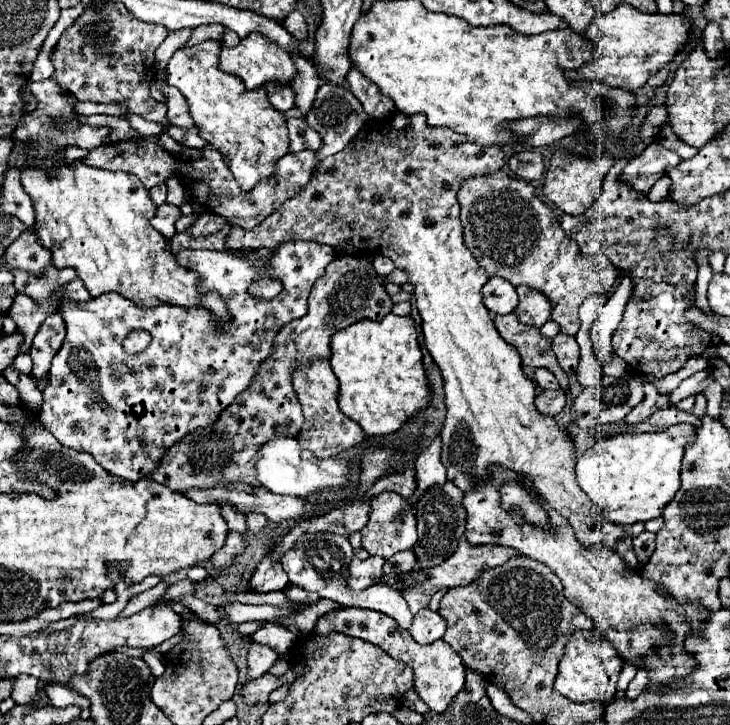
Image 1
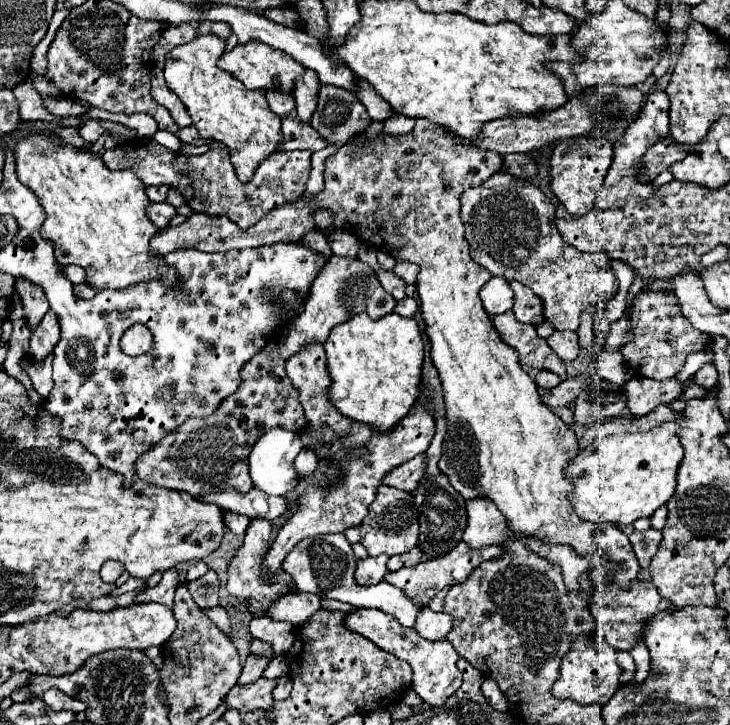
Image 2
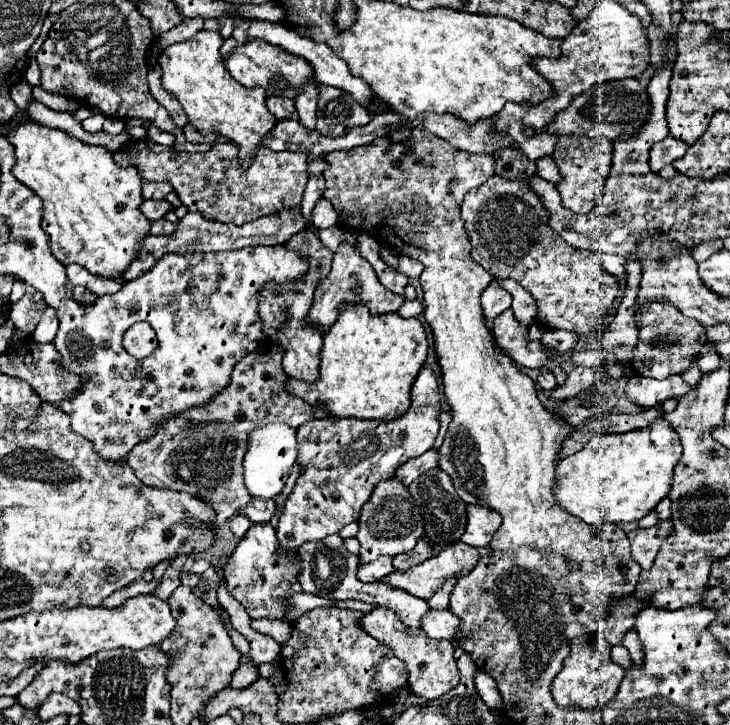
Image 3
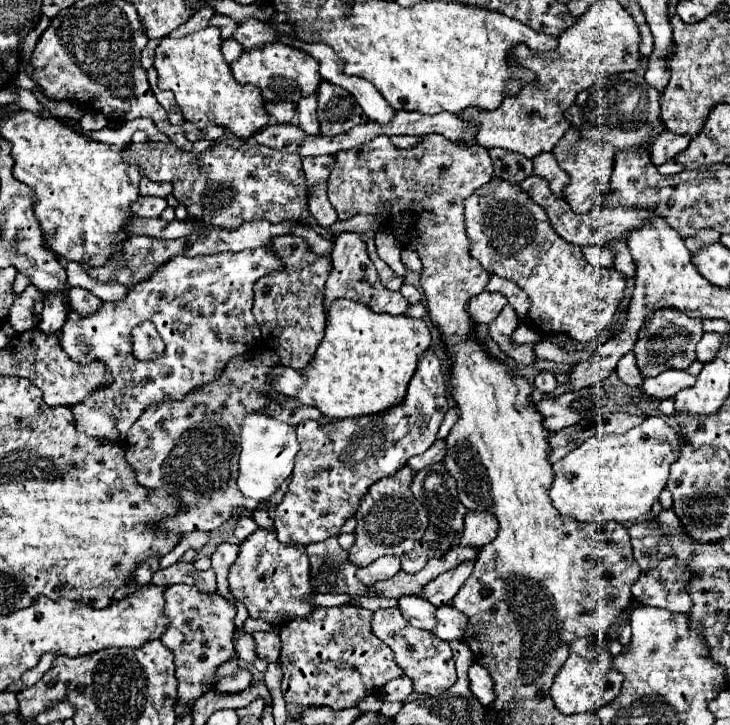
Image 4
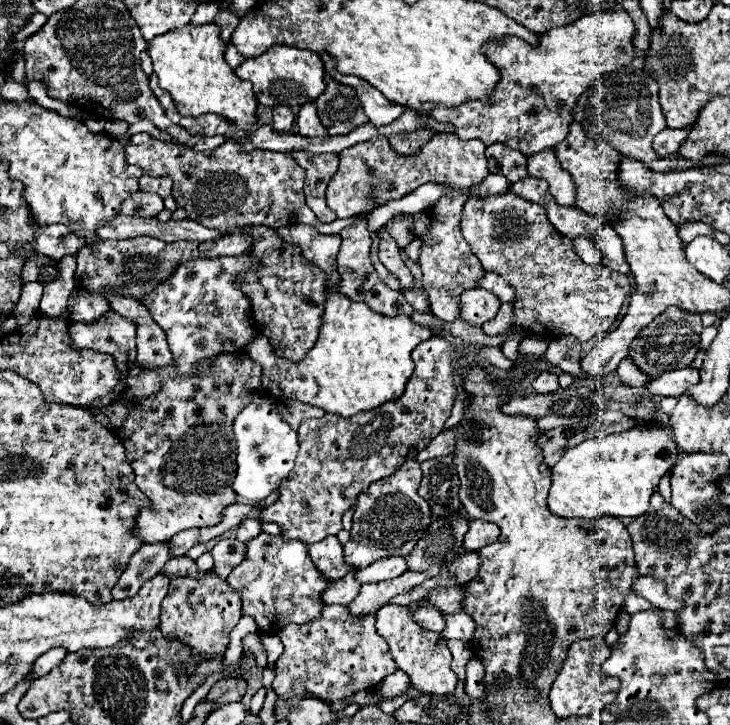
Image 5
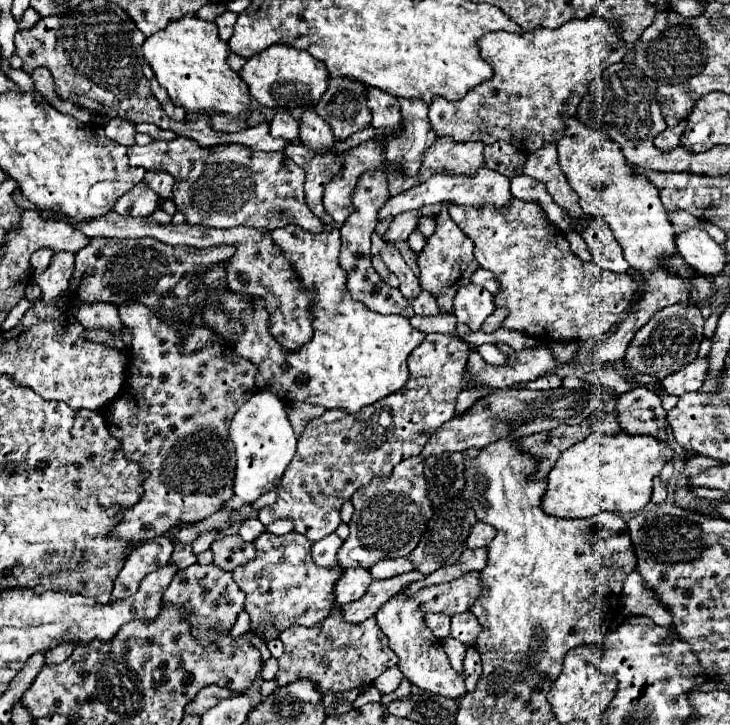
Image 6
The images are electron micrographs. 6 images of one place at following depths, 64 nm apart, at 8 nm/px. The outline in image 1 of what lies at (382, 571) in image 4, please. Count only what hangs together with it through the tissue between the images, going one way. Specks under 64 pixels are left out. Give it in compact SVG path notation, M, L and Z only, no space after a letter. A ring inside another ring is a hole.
M370 556L366 560L354 558L352 560L352 568L350 568L348 586L356 588L356 590L364 590L368 586L378 584L380 578L384 576L384 572L382 572L384 562L386 562L386 558L380 558L380 556L374 556L374 558Z

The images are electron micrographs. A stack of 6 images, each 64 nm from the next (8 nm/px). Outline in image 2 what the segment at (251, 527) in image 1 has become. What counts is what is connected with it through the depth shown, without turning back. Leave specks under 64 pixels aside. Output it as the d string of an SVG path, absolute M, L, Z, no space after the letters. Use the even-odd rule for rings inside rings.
M252 520L248 530L246 530L242 546L238 548L236 556L232 558L232 562L228 566L228 582L226 582L228 594L242 600L242 604L254 616L266 616L268 608L272 604L276 604L276 600L280 600L280 596L286 596L288 592L292 592L294 586L296 586L288 572L284 572L284 570L278 570L278 572L264 570L264 558L270 550L270 546L268 546L270 536L272 536L272 524L268 520Z

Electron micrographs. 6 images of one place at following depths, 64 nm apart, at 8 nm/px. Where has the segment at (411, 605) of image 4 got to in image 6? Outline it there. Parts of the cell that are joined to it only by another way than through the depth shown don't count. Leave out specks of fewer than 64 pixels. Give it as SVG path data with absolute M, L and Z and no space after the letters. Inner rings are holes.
M432 614L428 616L428 626L436 638L450 636L450 616L446 614Z

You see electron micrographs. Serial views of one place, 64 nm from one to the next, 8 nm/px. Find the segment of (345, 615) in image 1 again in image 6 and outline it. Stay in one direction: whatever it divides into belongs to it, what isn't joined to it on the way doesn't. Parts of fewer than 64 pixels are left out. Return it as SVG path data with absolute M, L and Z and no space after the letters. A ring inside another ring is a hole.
M472 570L462 574L460 578L454 578L452 582L436 584L436 586L426 586L414 596L406 594L396 594L392 600L388 600L376 614L378 626L390 640L390 648L396 652L398 668L404 672L404 676L418 688L444 696L444 698L460 698L466 688L464 688L464 676L452 668L448 662L440 640L430 638L430 630L426 626L424 616L426 614L458 614L466 612L472 608L472 604L478 600L482 592L484 582L480 580L480 572Z

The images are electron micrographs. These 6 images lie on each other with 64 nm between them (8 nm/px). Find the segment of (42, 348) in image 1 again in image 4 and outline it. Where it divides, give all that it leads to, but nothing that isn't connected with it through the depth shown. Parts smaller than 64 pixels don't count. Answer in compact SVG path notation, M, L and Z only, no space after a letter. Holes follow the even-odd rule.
M50 292L44 298L44 310L40 316L40 330L44 332L56 332L66 322L66 304L64 304L64 292Z

